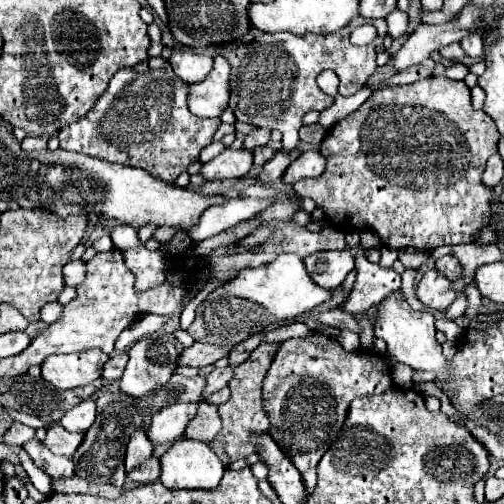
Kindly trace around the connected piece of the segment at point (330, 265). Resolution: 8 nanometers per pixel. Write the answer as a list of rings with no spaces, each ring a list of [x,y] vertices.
[[[347,249],[317,251],[305,259],[305,267],[317,285],[325,289],[335,289],[343,283],[347,273],[355,267],[355,259]]]

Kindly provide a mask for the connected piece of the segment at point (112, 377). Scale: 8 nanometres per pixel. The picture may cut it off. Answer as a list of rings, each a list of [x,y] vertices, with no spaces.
[[[113,353],[111,359],[105,363],[105,369],[103,369],[103,379],[107,379],[109,383],[113,381],[119,381],[123,371],[125,371],[125,365],[127,365],[127,353]]]

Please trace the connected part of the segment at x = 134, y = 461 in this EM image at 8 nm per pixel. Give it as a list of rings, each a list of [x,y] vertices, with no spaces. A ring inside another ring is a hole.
[[[137,429],[137,431],[131,435],[129,443],[127,443],[125,469],[133,469],[135,465],[141,465],[141,461],[147,459],[147,457],[151,457],[151,453],[153,453],[151,441],[147,439],[147,435],[145,435],[143,429]]]

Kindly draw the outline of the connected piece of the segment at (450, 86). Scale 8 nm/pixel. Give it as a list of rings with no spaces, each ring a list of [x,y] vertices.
[[[425,77],[421,81],[415,81],[411,85],[393,85],[393,87],[383,87],[379,91],[373,91],[373,95],[351,115],[347,115],[345,119],[341,119],[339,123],[335,123],[327,137],[321,143],[321,153],[327,157],[327,167],[325,173],[319,175],[317,179],[301,179],[293,185],[293,189],[297,191],[297,195],[301,197],[309,197],[317,203],[317,207],[323,211],[323,219],[343,231],[343,233],[353,233],[353,231],[373,231],[381,237],[383,245],[389,249],[405,249],[405,247],[417,247],[417,249],[425,249],[431,251],[439,245],[459,245],[459,243],[471,243],[473,237],[489,223],[491,219],[491,189],[487,189],[481,183],[481,171],[483,165],[487,163],[487,159],[497,153],[497,141],[499,141],[499,131],[493,123],[493,119],[485,113],[485,111],[475,111],[471,105],[471,93],[469,87],[463,81],[451,81],[447,77]]]

